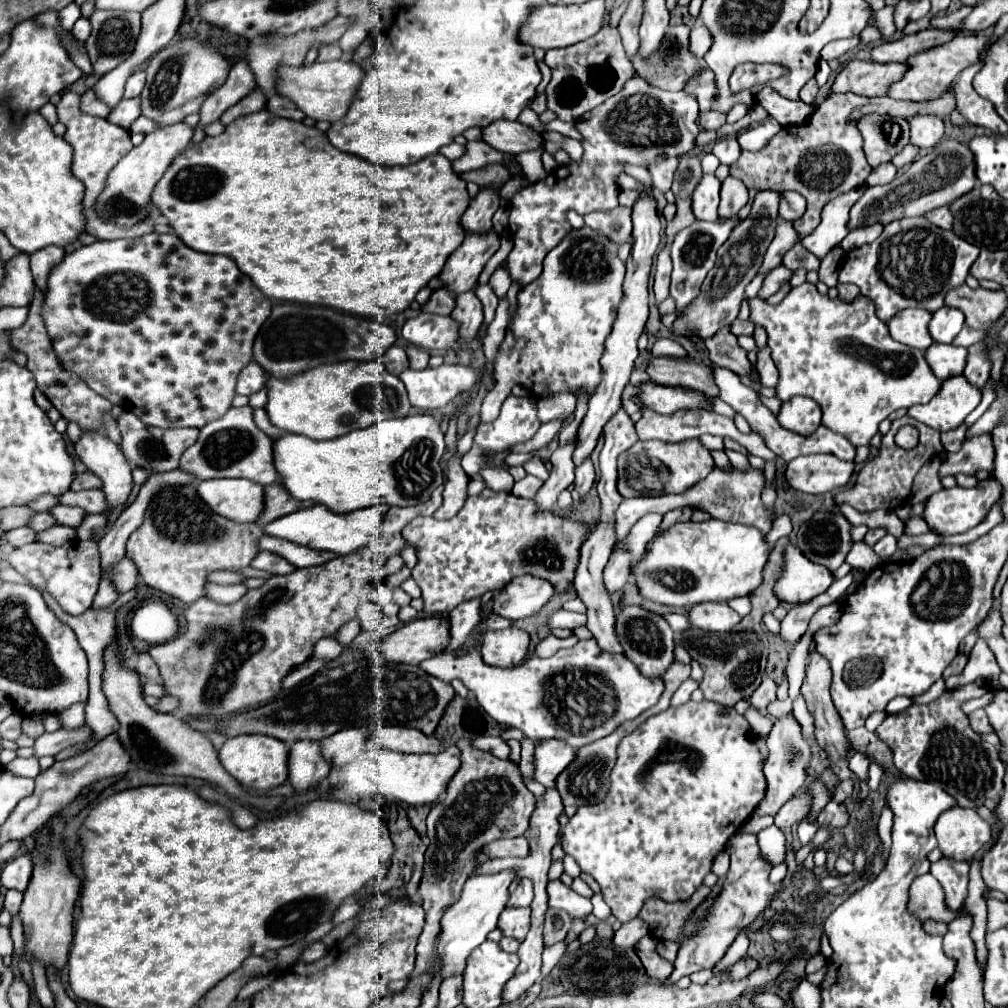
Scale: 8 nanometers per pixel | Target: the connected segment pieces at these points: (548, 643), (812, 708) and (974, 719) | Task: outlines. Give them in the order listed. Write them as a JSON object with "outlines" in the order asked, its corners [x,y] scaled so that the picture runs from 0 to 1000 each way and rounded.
{"outlines":[[[[546,629],[546,631],[542,631],[540,635],[536,635],[536,639],[532,641],[532,649],[534,649],[536,653],[544,653],[544,651],[552,649],[556,643],[565,643],[565,641],[569,641],[571,637],[573,637],[571,631],[552,633],[550,629]]],[[[810,645],[804,647],[804,657],[800,661],[800,673],[798,673],[798,679],[794,683],[798,694],[800,694],[800,700],[802,700],[802,706],[808,710],[808,728],[810,728],[810,734],[812,738],[821,746],[823,750],[823,764],[833,772],[833,774],[839,774],[839,772],[845,772],[849,774],[849,768],[843,766],[841,762],[841,756],[837,754],[841,744],[845,744],[841,732],[839,732],[839,726],[837,726],[837,718],[833,716],[833,710],[825,698],[825,692],[823,692],[823,673],[825,673],[825,667],[823,667],[823,659],[821,655],[812,649]]],[[[968,704],[962,708],[962,720],[966,726],[984,726],[984,720],[982,720],[976,704]]]]}

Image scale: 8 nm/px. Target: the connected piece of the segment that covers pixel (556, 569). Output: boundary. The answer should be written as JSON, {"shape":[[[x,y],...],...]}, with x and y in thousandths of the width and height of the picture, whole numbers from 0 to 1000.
{"shape":[[[486,484],[464,494],[452,514],[411,514],[401,524],[401,534],[417,546],[409,571],[419,585],[423,609],[446,609],[464,593],[498,585],[514,569],[532,569],[558,581],[569,573],[575,542],[583,530],[577,518],[532,510],[530,496]]]}

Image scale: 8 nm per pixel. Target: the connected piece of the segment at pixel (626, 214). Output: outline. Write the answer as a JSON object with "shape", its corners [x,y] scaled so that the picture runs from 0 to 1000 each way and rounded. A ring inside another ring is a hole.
{"shape":[[[613,204],[609,208],[601,210],[585,210],[579,214],[581,224],[587,224],[589,228],[595,228],[601,236],[607,236],[611,242],[617,242],[619,238],[625,238],[627,234],[627,208]]]}

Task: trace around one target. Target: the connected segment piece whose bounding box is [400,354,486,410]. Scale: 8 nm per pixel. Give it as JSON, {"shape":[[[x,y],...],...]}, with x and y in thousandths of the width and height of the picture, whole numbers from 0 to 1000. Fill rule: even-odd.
{"shape":[[[429,351],[427,353],[427,359],[425,363],[435,363],[435,365],[423,365],[423,367],[401,367],[397,371],[397,377],[403,381],[403,387],[405,387],[405,393],[407,393],[407,399],[409,403],[413,405],[419,405],[419,407],[433,407],[433,405],[440,405],[442,401],[446,401],[452,393],[456,393],[458,389],[464,389],[478,371],[482,371],[482,365],[480,367],[474,367],[474,365],[468,365],[468,363],[456,363],[456,361],[438,361],[438,353],[437,351]]]}

